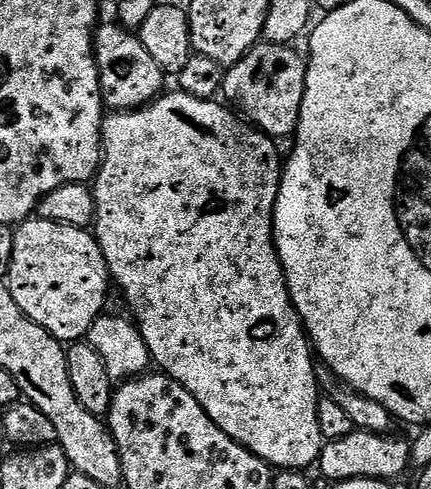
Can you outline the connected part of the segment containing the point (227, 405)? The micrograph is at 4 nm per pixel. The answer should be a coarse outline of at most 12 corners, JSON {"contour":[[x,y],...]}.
{"contour":[[103,121],[92,233],[153,365],[279,471],[324,445],[279,143]]}

